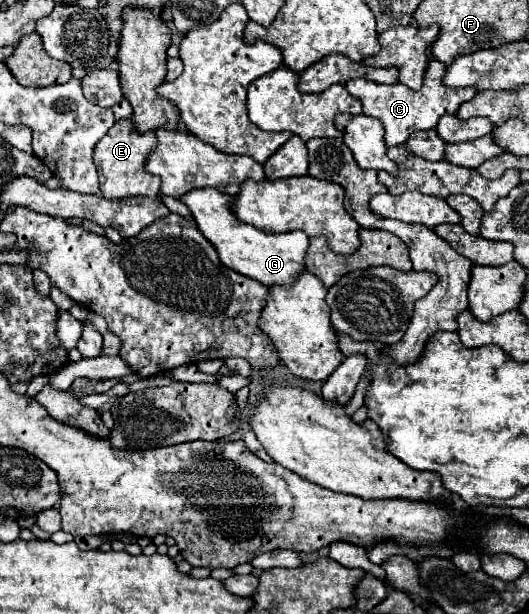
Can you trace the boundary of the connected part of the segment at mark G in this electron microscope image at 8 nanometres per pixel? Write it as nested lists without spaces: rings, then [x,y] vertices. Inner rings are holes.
[[[212,188],[190,190],[180,200],[190,208],[200,232],[214,244],[220,262],[226,268],[244,274],[248,278],[254,278],[268,288],[270,286],[290,288],[300,278],[300,274],[306,272],[306,250],[310,246],[310,238],[300,230],[286,234],[268,234],[256,230],[254,226],[240,222],[236,214],[232,214],[232,196]]]

